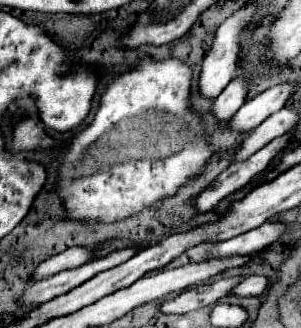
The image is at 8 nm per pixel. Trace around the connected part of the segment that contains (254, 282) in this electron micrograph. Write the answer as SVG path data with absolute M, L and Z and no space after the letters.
M246 276L240 284L232 288L230 294L234 296L260 296L268 286L268 280L264 276Z

